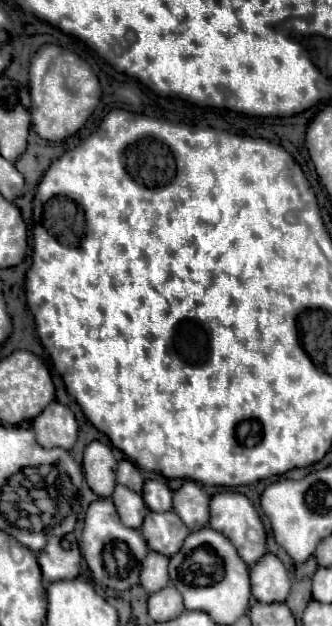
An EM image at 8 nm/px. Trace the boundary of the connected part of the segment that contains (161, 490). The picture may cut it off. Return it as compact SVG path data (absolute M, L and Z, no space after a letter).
M147 480L143 486L143 498L153 512L171 510L171 490L163 480Z

